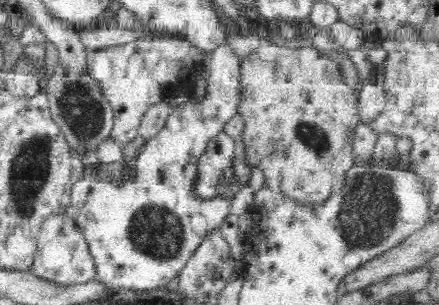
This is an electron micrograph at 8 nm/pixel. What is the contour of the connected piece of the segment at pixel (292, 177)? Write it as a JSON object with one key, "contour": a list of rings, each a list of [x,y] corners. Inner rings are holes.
{"contour":[[[234,28],[234,32],[230,31],[227,36],[227,42],[232,43],[232,47],[239,53],[242,59],[242,88],[243,100],[238,108],[238,112],[244,115],[246,132],[244,132],[244,140],[247,147],[247,154],[245,162],[251,167],[258,167],[263,171],[269,186],[275,192],[285,195],[290,199],[296,207],[311,208],[315,210],[322,206],[324,202],[330,200],[332,196],[338,194],[346,188],[347,174],[359,163],[360,159],[354,155],[353,151],[353,137],[352,134],[356,130],[356,125],[360,123],[360,115],[356,111],[356,104],[358,103],[358,91],[342,82],[342,76],[339,71],[339,64],[334,60],[322,57],[322,55],[307,44],[306,50],[286,50],[286,48],[276,48],[273,42],[264,38],[252,38],[251,36],[244,37],[238,34],[238,30]]]}

